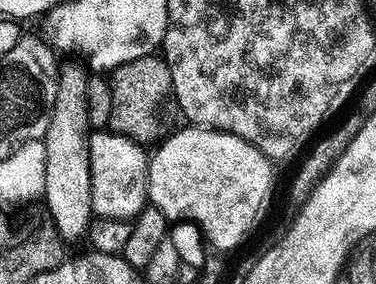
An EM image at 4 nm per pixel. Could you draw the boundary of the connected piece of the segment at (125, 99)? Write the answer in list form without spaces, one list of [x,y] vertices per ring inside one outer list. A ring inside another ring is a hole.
[[[163,56],[143,57],[125,65],[119,65],[111,70],[110,84],[113,102],[110,106],[108,125],[111,132],[131,141],[137,141],[145,147],[155,146],[173,132],[174,94],[170,67],[164,62]]]

